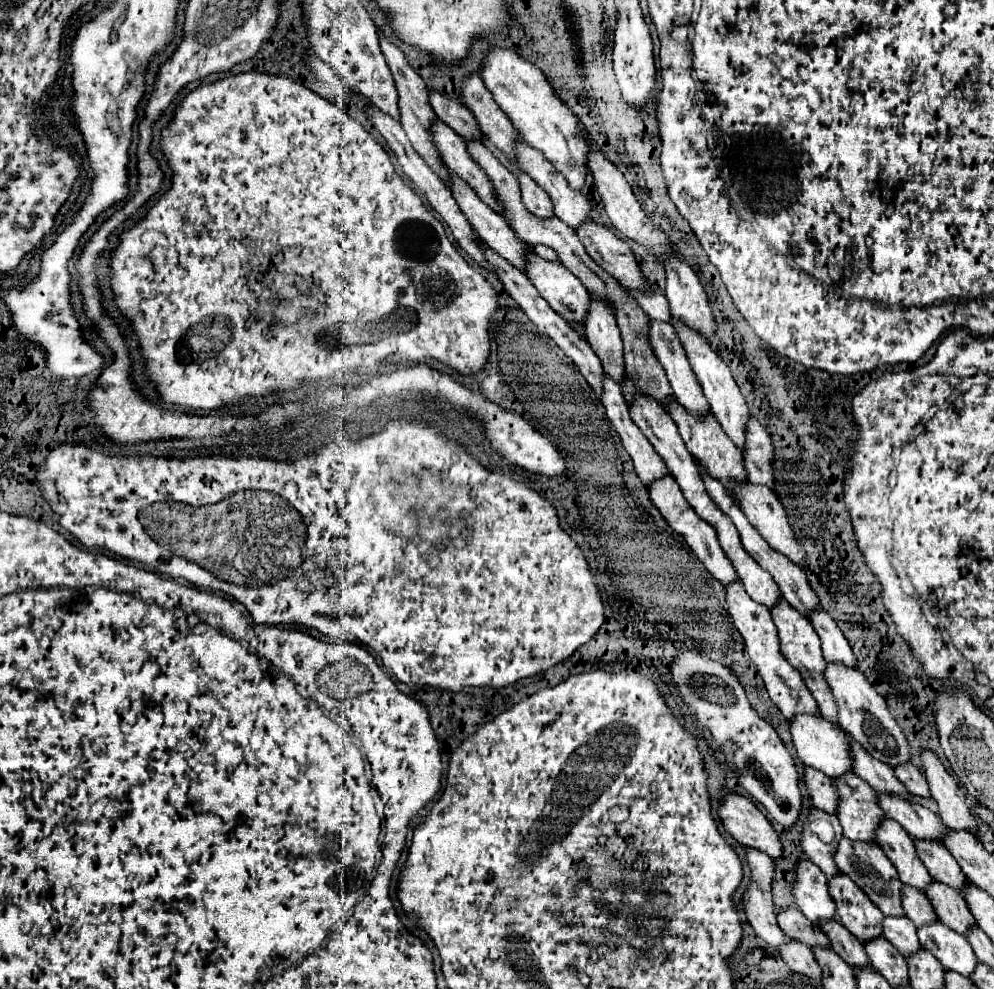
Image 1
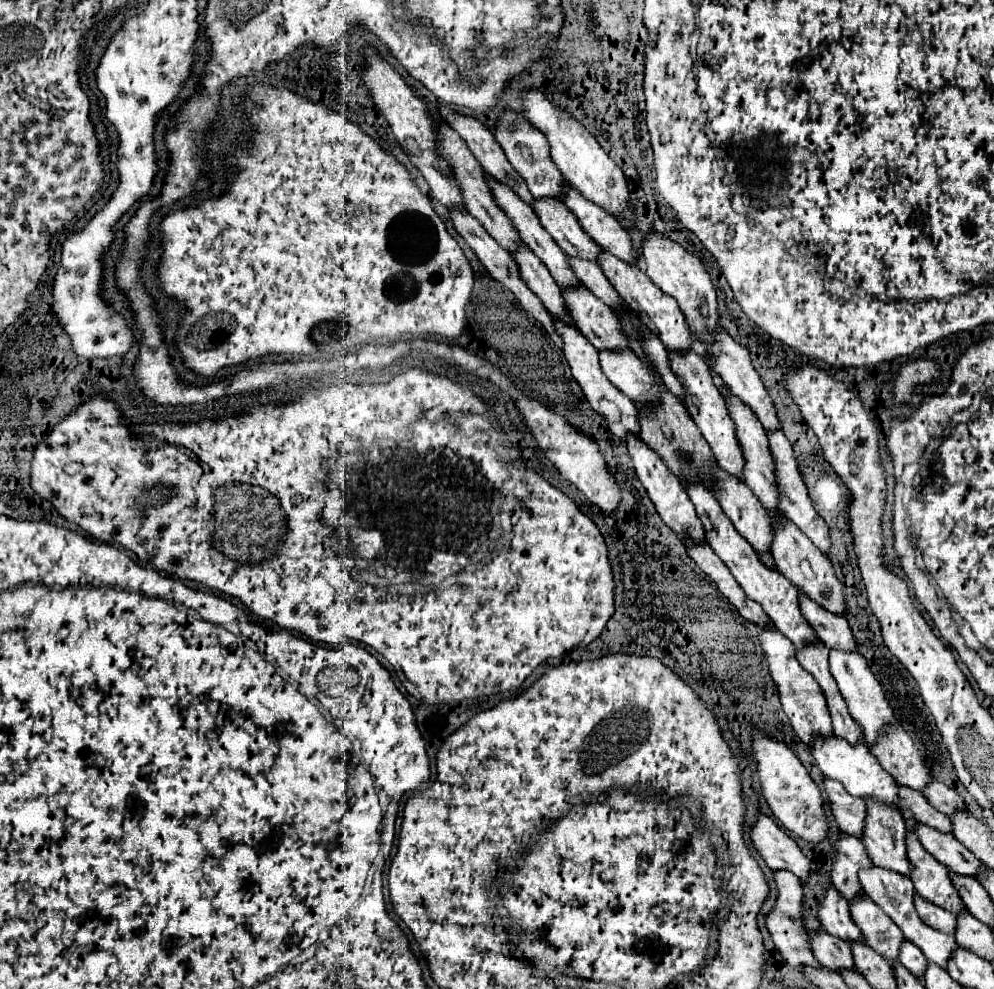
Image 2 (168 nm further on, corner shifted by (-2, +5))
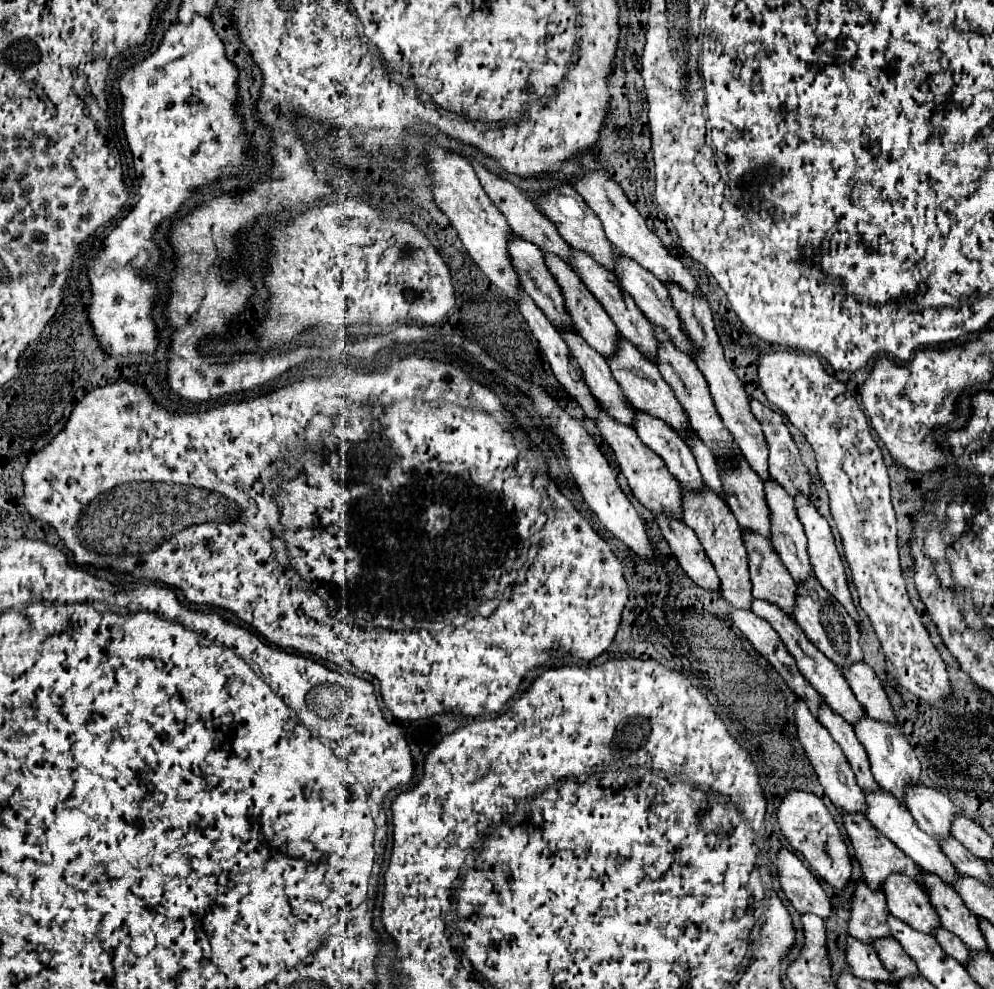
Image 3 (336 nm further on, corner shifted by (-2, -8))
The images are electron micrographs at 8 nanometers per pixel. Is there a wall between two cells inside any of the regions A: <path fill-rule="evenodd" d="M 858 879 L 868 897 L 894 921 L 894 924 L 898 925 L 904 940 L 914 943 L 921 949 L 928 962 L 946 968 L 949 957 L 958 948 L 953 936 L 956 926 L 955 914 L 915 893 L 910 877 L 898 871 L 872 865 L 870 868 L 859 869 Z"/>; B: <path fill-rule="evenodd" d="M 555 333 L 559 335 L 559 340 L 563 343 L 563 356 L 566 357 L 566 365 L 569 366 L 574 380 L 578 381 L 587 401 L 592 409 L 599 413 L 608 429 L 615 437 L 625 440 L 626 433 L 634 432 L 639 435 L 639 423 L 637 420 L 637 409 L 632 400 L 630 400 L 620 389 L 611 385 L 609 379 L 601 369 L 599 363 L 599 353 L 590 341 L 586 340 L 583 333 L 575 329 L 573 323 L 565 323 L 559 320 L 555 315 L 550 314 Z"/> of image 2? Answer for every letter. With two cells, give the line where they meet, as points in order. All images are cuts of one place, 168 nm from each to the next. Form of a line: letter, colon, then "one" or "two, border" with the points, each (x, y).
A: two, border (915, 893), (912, 902), (919, 918), (932, 928), (952, 934)
B: one

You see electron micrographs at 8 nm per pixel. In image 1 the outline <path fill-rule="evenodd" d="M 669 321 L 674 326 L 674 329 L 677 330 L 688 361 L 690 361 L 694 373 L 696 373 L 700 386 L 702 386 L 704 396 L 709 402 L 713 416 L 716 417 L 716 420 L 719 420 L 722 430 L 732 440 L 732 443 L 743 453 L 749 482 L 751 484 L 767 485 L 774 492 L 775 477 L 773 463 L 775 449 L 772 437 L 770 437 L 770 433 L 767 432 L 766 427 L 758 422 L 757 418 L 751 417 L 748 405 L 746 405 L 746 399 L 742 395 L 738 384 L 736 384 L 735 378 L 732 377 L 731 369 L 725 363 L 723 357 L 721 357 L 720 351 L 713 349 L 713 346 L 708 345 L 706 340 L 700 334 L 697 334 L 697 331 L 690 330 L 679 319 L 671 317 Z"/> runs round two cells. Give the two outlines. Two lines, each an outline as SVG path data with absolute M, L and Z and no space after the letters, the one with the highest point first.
M671 317L669 321L674 326L674 329L677 330L688 361L690 361L694 373L696 373L700 386L702 386L704 396L709 402L713 416L716 417L716 420L719 420L722 430L732 440L732 443L736 445L737 449L740 449L742 453L745 452L746 429L751 413L748 405L746 405L746 399L742 395L742 391L738 384L736 384L735 378L732 377L731 369L725 363L723 357L721 357L720 351L708 345L706 340L700 334L697 334L697 331L690 330L682 321L674 319L674 317Z
M757 418L748 420L746 429L745 452L743 459L746 471L748 471L751 484L768 486L775 491L775 477L773 463L775 449L772 437L765 426L758 422Z

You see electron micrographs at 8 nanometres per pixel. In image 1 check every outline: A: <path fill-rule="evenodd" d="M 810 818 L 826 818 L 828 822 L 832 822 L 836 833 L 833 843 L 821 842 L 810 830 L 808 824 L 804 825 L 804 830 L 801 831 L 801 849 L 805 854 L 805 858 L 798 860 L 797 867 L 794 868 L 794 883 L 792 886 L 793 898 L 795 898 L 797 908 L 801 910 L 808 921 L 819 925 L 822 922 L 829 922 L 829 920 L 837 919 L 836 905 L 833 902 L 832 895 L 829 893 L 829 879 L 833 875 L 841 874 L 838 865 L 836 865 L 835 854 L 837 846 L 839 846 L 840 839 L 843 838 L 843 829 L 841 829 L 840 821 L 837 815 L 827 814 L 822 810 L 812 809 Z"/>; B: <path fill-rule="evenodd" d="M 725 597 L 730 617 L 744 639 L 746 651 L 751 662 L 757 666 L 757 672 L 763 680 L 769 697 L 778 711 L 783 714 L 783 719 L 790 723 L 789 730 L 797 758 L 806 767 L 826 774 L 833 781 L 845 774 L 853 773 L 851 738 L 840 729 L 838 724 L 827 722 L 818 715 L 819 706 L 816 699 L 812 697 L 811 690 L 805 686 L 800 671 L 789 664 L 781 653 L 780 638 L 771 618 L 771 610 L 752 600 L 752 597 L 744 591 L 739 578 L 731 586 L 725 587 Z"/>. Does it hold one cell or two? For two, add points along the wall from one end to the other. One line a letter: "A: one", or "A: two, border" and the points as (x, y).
A: two, border (805, 858), (808, 858), (828, 879)
B: two, border (817, 714), (797, 714), (791, 722)

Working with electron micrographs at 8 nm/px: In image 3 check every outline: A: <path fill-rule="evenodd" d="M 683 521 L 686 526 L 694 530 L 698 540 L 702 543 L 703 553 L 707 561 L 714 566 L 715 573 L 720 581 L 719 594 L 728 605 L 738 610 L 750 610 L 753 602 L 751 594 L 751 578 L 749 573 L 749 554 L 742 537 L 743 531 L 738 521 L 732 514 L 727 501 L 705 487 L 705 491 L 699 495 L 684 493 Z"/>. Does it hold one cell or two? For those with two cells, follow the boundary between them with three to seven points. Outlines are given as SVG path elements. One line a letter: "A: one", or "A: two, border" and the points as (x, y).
A: one

